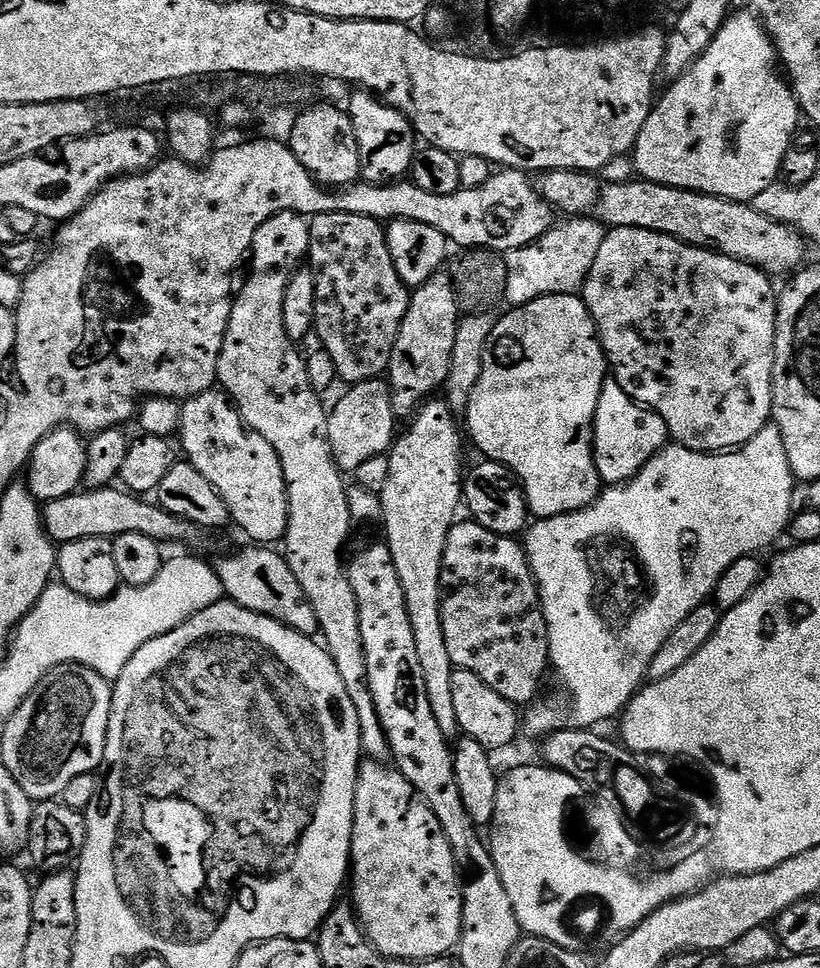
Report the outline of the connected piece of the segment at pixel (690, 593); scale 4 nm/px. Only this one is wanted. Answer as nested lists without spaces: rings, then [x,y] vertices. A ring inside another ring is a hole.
[[[770,422],[757,436],[750,438],[750,442],[746,442],[741,448],[727,452],[695,452],[684,448],[681,444],[669,443],[658,454],[654,454],[654,458],[650,458],[650,462],[646,462],[644,469],[634,479],[628,481],[627,484],[605,487],[596,497],[595,502],[589,504],[587,508],[577,512],[567,512],[561,516],[551,516],[549,520],[537,519],[527,529],[522,543],[524,551],[528,554],[528,565],[532,568],[532,577],[540,589],[540,605],[544,607],[544,617],[548,627],[550,668],[553,673],[556,671],[556,676],[560,679],[564,692],[550,697],[549,700],[537,699],[531,706],[523,709],[523,735],[525,737],[528,735],[530,739],[540,742],[545,736],[551,736],[553,732],[561,732],[563,728],[592,730],[600,726],[596,724],[610,719],[611,716],[619,717],[632,701],[632,697],[640,691],[645,683],[650,662],[654,662],[654,654],[658,654],[658,650],[662,650],[662,642],[666,642],[666,638],[670,638],[670,634],[674,634],[674,630],[678,630],[678,626],[682,626],[685,618],[698,605],[705,603],[715,593],[716,584],[722,578],[722,574],[726,574],[726,570],[730,570],[732,563],[743,556],[760,554],[763,548],[770,547],[783,532],[785,535],[789,531],[794,515],[792,495],[795,494],[796,487],[798,487],[798,481],[790,470],[790,458],[786,458],[786,445],[782,443],[782,434],[776,429],[775,423]],[[600,532],[620,532],[620,536],[628,536],[628,540],[632,540],[632,544],[636,544],[636,548],[640,548],[640,552],[626,552],[624,546],[612,538],[612,542],[608,542],[608,546],[596,548],[596,558],[592,558],[592,562],[588,562],[588,568],[584,568],[584,556],[580,556],[580,544],[584,544],[584,540],[588,540],[588,536],[599,536]],[[648,568],[652,568],[652,576],[656,576],[656,588],[653,591],[650,590],[652,582],[650,582]]]

